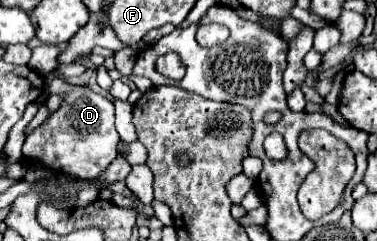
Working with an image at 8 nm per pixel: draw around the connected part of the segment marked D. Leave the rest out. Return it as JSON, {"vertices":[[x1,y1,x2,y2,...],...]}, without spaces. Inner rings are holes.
{"vertices":[[64,80,50,82,50,94,60,94,62,104,50,116,48,126,38,126,26,136,22,156,26,162,38,160,42,166,58,174,74,174,80,178,96,178,118,156,120,136,114,128,114,104,110,98,94,92,86,84,68,84]]}

